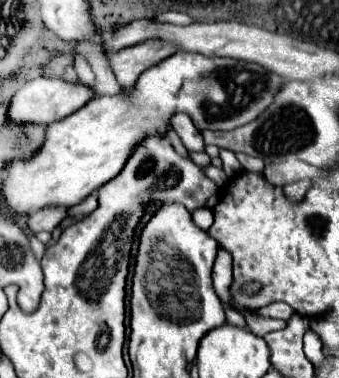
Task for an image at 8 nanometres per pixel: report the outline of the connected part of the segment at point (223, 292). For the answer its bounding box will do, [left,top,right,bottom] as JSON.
[213,249,231,307]

